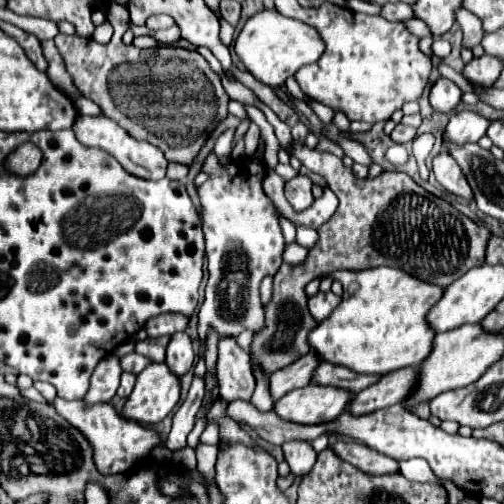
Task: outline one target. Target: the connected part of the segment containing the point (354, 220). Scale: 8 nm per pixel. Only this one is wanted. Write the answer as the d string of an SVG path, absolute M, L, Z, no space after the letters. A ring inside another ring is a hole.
M293 142L291 154L297 156L307 170L327 180L335 196L339 196L339 208L333 218L317 230L319 240L315 248L311 248L305 264L283 264L277 270L273 278L273 300L265 306L267 316L275 320L307 318L307 282L339 268L359 272L375 266L393 266L425 282L449 286L469 268L485 264L485 242L491 232L483 224L469 220L445 200L423 190L411 176L403 172L381 172L373 180L357 180L351 168L345 168L333 154L311 150L299 142Z

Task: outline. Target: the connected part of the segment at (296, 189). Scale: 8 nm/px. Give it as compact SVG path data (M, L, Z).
M297 174L289 182L285 182L285 198L295 210L305 210L313 204L313 194L311 194L311 180L303 174Z

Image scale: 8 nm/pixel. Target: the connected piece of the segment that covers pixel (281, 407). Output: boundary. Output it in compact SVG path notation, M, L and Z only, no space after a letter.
M309 384L277 400L275 412L281 418L299 424L325 424L335 420L343 410L347 410L351 398L353 398L351 390Z

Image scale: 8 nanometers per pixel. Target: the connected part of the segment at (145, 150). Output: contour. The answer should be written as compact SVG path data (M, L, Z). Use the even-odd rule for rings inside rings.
M79 114L75 124L73 124L73 132L75 132L75 138L83 146L95 146L95 148L101 148L101 150L109 152L129 174L133 174L137 178L143 178L143 180L161 180L161 178L165 178L167 162L165 162L165 156L161 154L161 150L153 148L153 144L149 144L149 142L139 142L139 140L131 138L111 118L107 118L103 114L99 114L99 116Z

